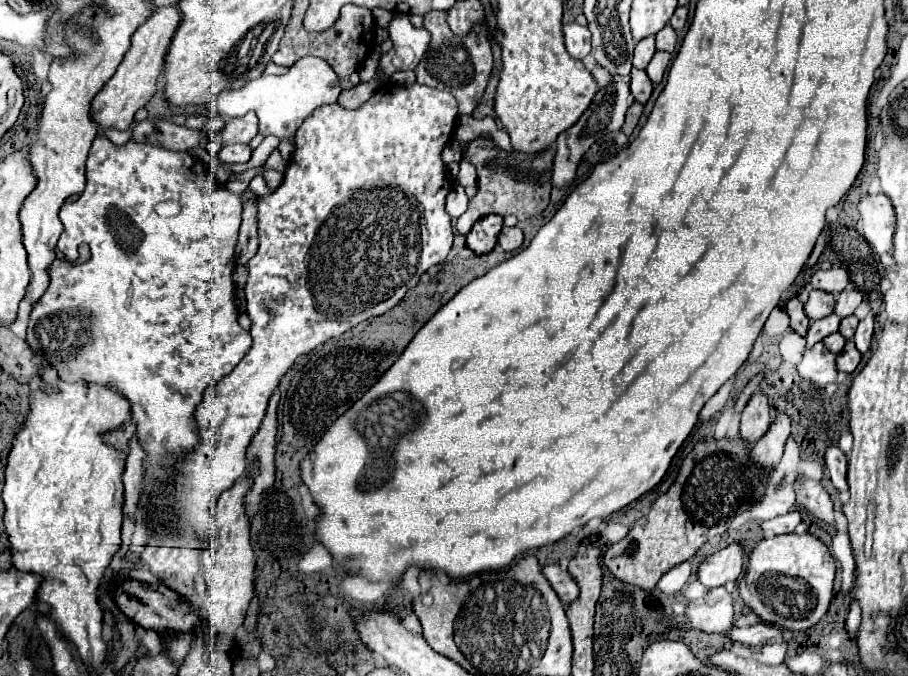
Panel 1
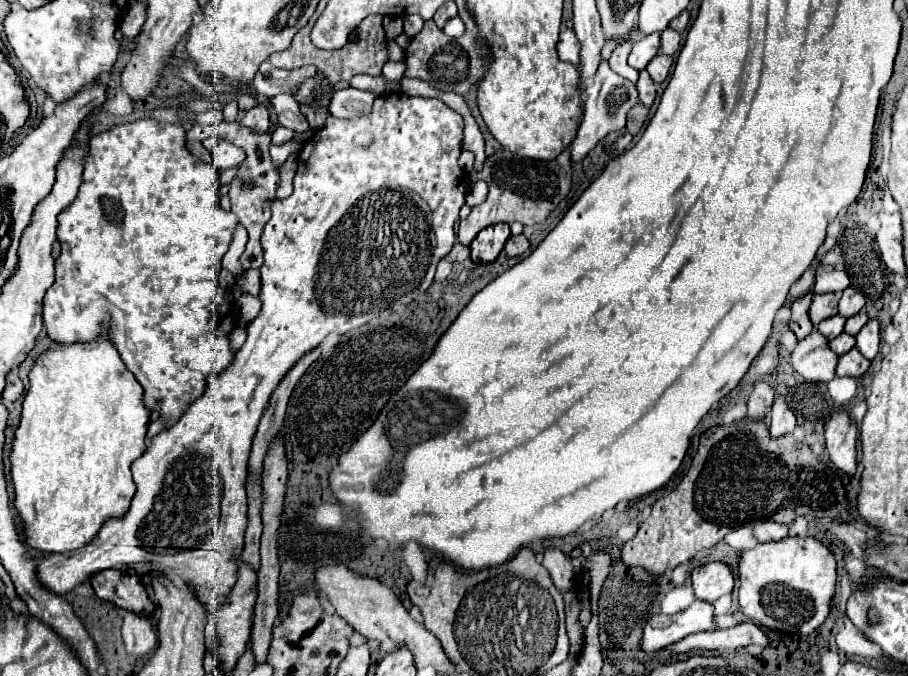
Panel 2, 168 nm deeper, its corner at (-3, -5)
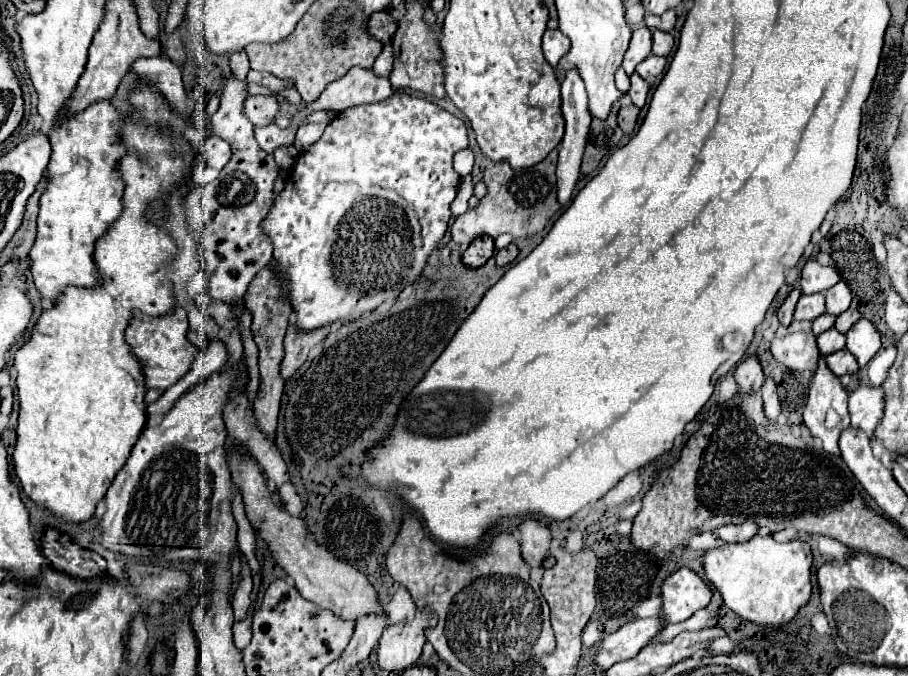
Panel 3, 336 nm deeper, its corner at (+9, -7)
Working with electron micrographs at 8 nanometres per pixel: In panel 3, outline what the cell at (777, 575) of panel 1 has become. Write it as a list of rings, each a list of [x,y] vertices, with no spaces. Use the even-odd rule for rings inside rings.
[[[752,521],[738,525],[728,523],[716,529],[714,535],[732,545],[706,549],[702,555],[702,567],[706,571],[706,579],[720,591],[726,607],[736,615],[758,625],[778,627],[792,621],[798,609],[810,599],[812,551],[806,541],[776,543],[772,537],[752,537],[756,531],[758,525]]]

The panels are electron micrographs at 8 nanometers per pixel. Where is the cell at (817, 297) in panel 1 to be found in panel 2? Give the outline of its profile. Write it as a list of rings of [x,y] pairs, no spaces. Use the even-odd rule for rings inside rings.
[[[824,293],[824,295],[814,295],[812,305],[810,305],[810,319],[814,325],[820,321],[834,317],[838,313],[838,297],[834,293]]]

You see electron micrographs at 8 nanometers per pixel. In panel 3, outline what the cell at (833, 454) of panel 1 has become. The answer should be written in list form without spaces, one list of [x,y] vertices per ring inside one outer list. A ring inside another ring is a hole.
[[[820,357],[818,367],[810,379],[810,389],[808,389],[808,401],[804,407],[804,425],[810,429],[812,437],[820,437],[824,451],[830,455],[840,455],[838,449],[838,437],[840,433],[850,425],[850,415],[848,415],[848,391],[840,383],[840,379],[826,367],[824,357]]]

